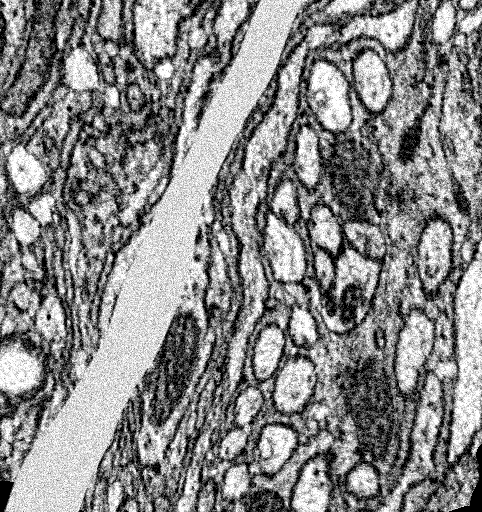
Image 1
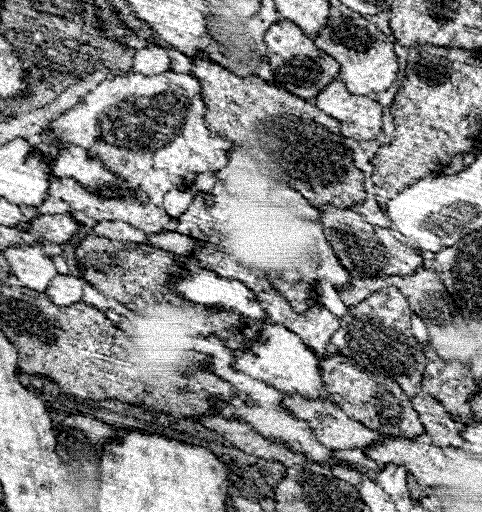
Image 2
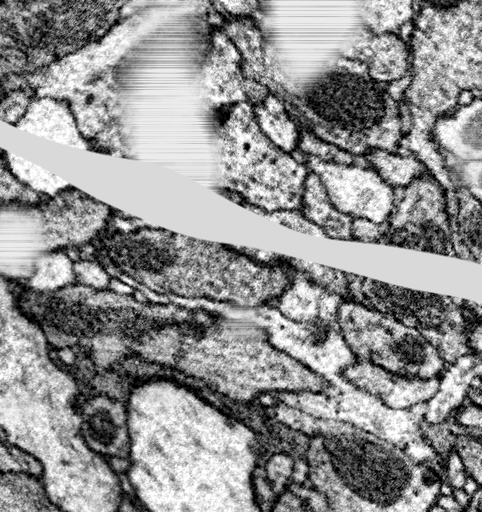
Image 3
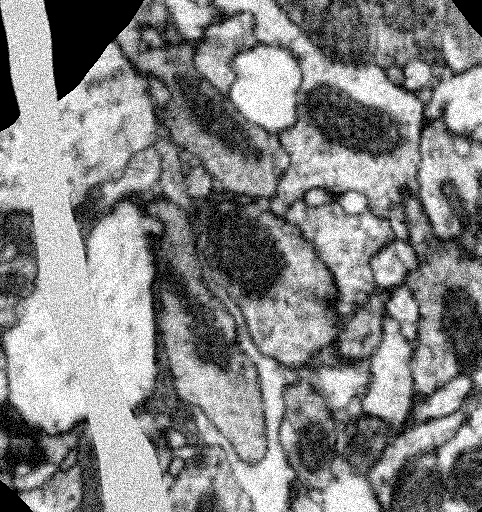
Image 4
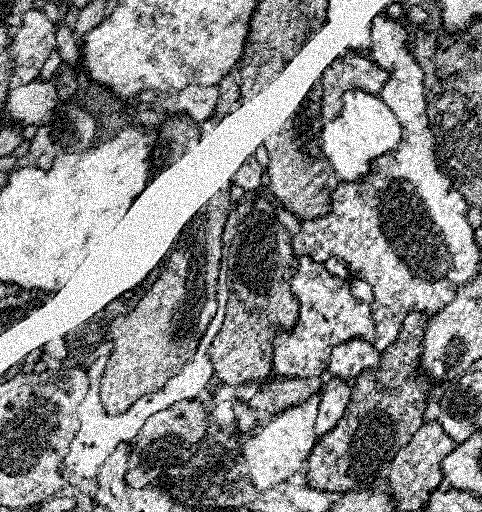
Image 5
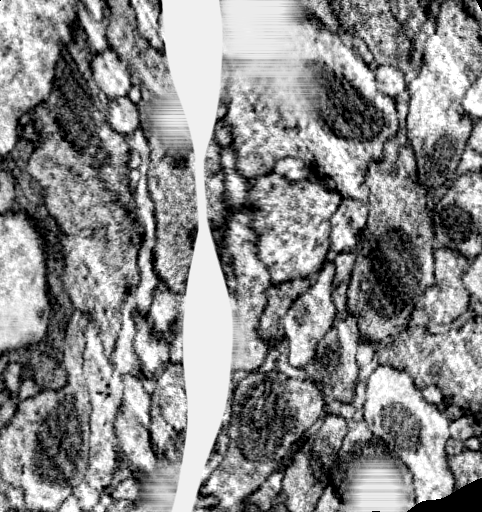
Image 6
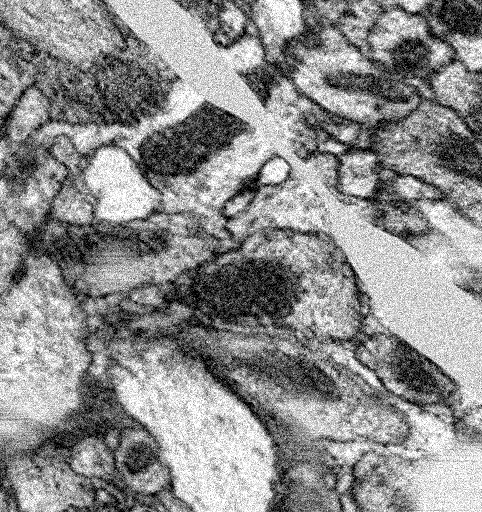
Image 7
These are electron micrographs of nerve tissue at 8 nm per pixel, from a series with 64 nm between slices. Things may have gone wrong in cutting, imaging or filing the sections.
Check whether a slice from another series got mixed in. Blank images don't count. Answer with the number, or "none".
1

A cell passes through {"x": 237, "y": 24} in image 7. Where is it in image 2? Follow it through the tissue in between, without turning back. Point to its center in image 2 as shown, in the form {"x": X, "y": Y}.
{"x": 153, "y": 60}

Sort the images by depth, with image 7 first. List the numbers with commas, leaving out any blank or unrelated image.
7, 4, 5, 3, 6, 2

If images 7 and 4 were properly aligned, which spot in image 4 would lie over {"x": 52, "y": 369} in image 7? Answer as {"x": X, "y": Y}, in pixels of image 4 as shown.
{"x": 83, "y": 154}

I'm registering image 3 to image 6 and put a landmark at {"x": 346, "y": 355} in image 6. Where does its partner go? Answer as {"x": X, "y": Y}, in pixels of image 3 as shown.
{"x": 395, "y": 161}

